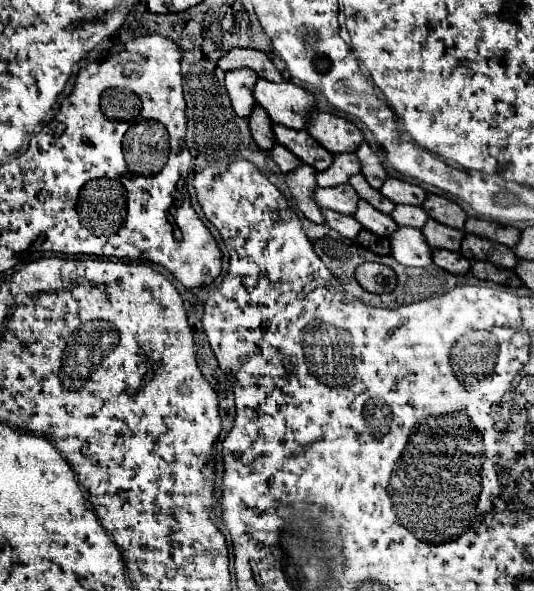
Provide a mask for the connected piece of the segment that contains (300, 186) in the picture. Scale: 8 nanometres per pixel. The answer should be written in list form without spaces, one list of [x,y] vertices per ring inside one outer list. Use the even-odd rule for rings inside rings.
[[[301,165],[299,169],[295,169],[287,175],[287,185],[293,193],[297,207],[303,211],[303,215],[313,223],[325,223],[321,209],[313,199],[315,189],[317,189],[315,175],[317,175],[317,171],[311,165]]]

